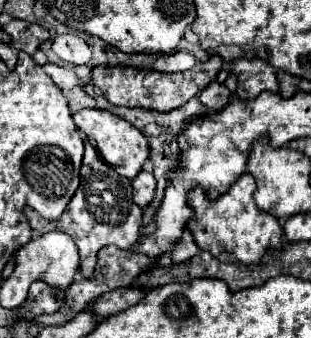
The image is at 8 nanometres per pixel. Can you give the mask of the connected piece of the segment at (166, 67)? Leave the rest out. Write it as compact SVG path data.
M175 51L175 53L165 53L157 55L153 69L159 73L175 73L175 71L187 71L195 65L195 57L189 51Z

